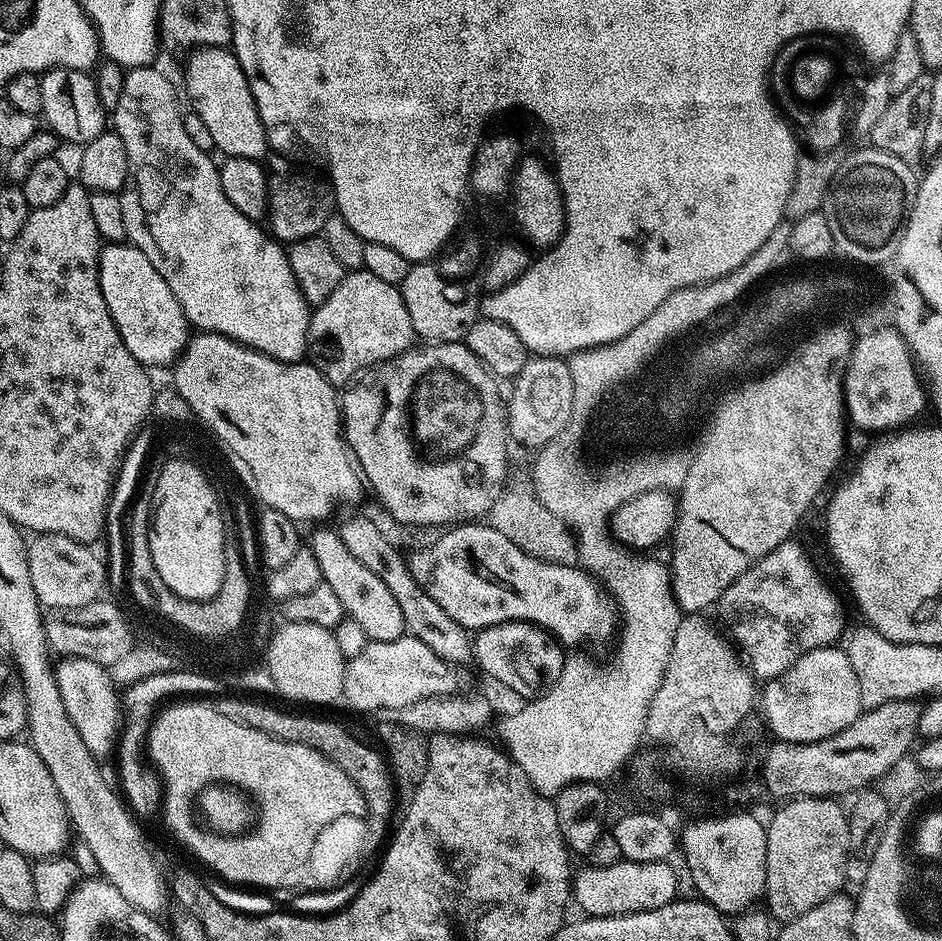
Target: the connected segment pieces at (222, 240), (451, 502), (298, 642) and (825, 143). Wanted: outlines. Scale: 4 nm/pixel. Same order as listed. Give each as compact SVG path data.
M149 66L147 68L129 68L124 73L122 82L122 98L118 98L118 106L111 109L110 124L118 138L125 146L126 158L128 159L128 183L124 185L119 193L122 202L122 219L126 221L126 237L135 248L142 250L146 258L154 265L154 270L166 278L166 286L174 290L174 298L182 306L189 325L200 332L213 332L219 336L225 336L231 340L237 340L247 348L256 352L266 354L275 360L287 360L289 362L300 362L305 359L308 352L308 321L310 319L310 306L294 278L294 270L290 270L290 262L285 245L273 238L259 223L246 218L239 210L231 205L230 200L222 191L220 182L220 169L217 161L211 160L212 156L194 146L193 139L186 134L183 125L185 113L180 110L180 104L176 101L176 92L172 84L159 72L159 67Z
M428 342L420 347L424 348L413 346L401 356L396 356L393 360L386 360L382 364L375 365L363 377L365 380L361 384L353 383L347 389L349 392L343 393L340 402L340 414L345 441L370 492L373 492L380 499L379 507L388 512L396 520L397 525L413 524L416 528L436 528L435 530L440 530L445 526L476 522L487 517L488 511L496 505L496 501L505 495L504 479L508 476L508 446L510 447L507 418L505 416L506 400L502 395L502 390L500 394L500 388L496 385L499 384L497 377L488 371L488 367L468 349L467 344L463 342L455 344Z
M284 622L271 633L266 645L266 665L276 683L275 691L288 700L301 700L304 704L332 704L341 699L344 691L344 666L346 657L338 650L336 633L333 629L314 626L310 622Z
M808 33L807 36L799 36L796 39L792 39L786 46L780 48L774 63L772 63L771 74L769 76L769 87L777 105L789 119L792 119L794 122L796 120L805 126L806 142L811 147L809 149L813 153L830 152L844 142L842 140L846 132L848 134L850 106L848 110L847 100L840 94L836 96L834 94L820 106L822 107L820 110L810 116L809 112L811 111L806 109L800 101L794 99L792 96L792 89L789 86L789 70L791 70L792 64L796 60L797 53L800 53L801 47L821 46L834 52L838 50L837 41L839 42L839 39L829 33Z

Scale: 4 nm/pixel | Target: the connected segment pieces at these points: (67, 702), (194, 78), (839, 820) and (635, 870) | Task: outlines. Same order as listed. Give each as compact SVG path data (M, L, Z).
M65 656L55 661L54 675L58 684L58 694L62 694L62 706L66 706L66 714L70 722L74 722L74 730L78 730L82 742L86 742L86 750L90 750L90 754L96 757L97 761L104 762L107 756L109 759L113 755L120 734L118 688L109 675L109 669L98 662L90 662L90 658Z
M227 47L198 48L191 53L188 65L184 68L184 88L192 99L191 111L202 118L210 130L213 146L217 153L225 157L250 158L257 162L269 155L266 130L262 118L258 118L258 106L235 52Z
M798 796L781 803L777 808L780 809L773 814L772 821L769 819L766 824L768 830L766 834L766 886L764 887L763 899L768 900L768 904L766 903L767 911L777 921L787 922L806 914L806 910L814 910L814 906L818 906L818 902L826 902L826 898L837 895L843 889L840 887L845 887L844 867L848 857L848 814L843 803L827 796Z
M619 860L614 866L587 866L575 873L574 879L572 881L572 895L574 897L574 904L581 908L583 915L585 917L590 916L624 916L627 912L645 912L646 910L658 910L658 906L666 906L672 903L673 900L677 899L678 892L676 892L676 887L679 886L680 880L676 877L676 872L672 869L673 865L667 860L662 862L630 862L629 860Z

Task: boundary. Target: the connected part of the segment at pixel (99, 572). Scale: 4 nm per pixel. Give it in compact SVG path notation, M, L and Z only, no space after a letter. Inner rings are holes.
M36 534L31 539L26 544L30 586L34 586L41 609L77 608L101 599L103 592L100 591L106 587L106 564L91 552L89 545L47 534Z

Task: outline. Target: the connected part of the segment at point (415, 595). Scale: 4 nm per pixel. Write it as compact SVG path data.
M371 515L344 516L340 520L338 531L342 542L346 542L346 550L350 550L350 554L354 554L354 558L358 558L358 562L362 562L366 570L371 570L376 577L382 578L383 584L390 589L390 594L394 594L398 607L402 609L402 622L407 635L430 646L430 650L434 650L434 654L438 654L438 658L442 658L447 664L463 666L473 663L469 629L454 622L454 618L450 618L450 614L446 614L446 610L442 610L442 606L438 606L438 602L434 602L434 598L430 598L430 594L426 594L426 590L418 586L406 556L392 545L393 537L374 526Z

